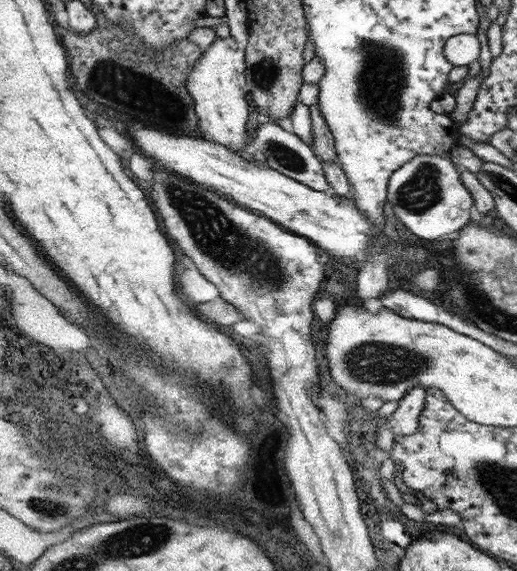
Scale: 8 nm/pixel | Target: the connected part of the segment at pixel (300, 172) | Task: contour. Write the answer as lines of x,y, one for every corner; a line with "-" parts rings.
273,122
260,124
255,131
255,137
251,140
251,148
251,153
261,153
265,156
265,167
282,172
283,175
290,176
291,179
298,180
299,183
314,188
315,191
333,193
333,186
326,179
323,171
323,163
316,157
312,148
307,143
303,143
303,140
292,131

